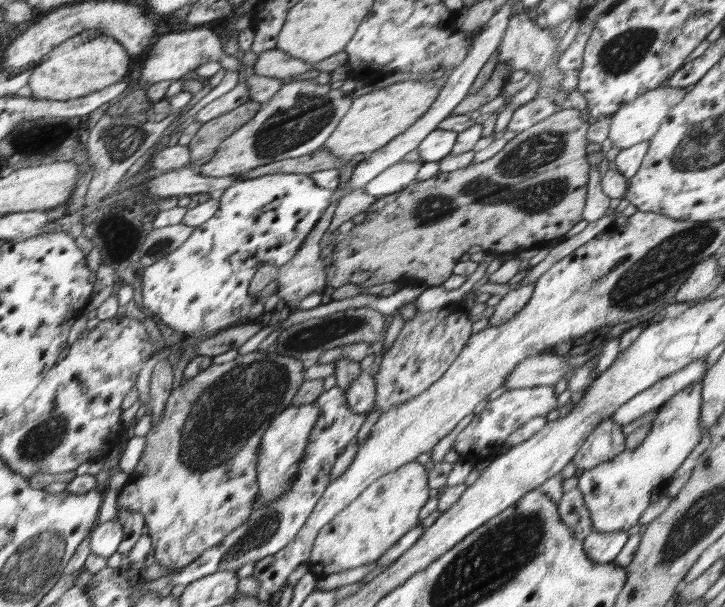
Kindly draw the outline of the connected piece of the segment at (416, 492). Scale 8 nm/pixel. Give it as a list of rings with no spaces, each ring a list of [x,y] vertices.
[[[416,461],[372,482],[318,533],[307,566],[317,581],[327,576],[376,562],[411,528],[419,524],[419,512],[430,498],[428,470]]]

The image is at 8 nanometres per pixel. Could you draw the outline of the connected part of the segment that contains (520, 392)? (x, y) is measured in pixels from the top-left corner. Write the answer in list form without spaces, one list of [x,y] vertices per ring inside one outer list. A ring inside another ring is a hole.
[[[534,386],[526,389],[508,389],[496,400],[488,401],[486,408],[475,415],[471,422],[456,437],[452,449],[459,454],[478,452],[490,446],[502,446],[509,434],[518,430],[527,420],[545,416],[557,409],[558,395],[553,386]]]

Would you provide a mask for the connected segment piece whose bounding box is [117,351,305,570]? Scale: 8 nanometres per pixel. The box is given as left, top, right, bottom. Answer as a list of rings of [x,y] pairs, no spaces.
[[[253,351],[244,355],[238,355],[234,360],[224,364],[211,364],[206,369],[200,371],[196,376],[183,383],[176,389],[172,389],[164,408],[163,417],[144,435],[145,447],[140,457],[140,462],[136,468],[129,474],[124,486],[119,490],[117,496],[117,510],[130,509],[131,511],[141,512],[145,516],[145,525],[148,526],[148,535],[151,536],[154,547],[155,562],[163,568],[172,570],[172,568],[182,568],[189,562],[197,559],[202,552],[219,545],[228,533],[231,533],[237,526],[248,520],[253,511],[253,504],[258,497],[257,483],[257,462],[258,451],[262,435],[267,431],[267,426],[277,414],[284,409],[292,406],[292,400],[300,386],[302,386],[303,372],[305,366],[301,360],[288,358],[287,356],[278,356],[275,352]]]

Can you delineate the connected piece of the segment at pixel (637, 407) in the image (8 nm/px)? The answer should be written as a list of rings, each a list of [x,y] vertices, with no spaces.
[[[703,356],[688,363],[686,368],[665,376],[646,390],[635,394],[632,399],[616,409],[610,419],[623,427],[630,422],[634,422],[636,418],[644,416],[644,414],[660,409],[677,392],[693,382],[702,380],[706,374],[704,369],[705,358],[706,356]]]

